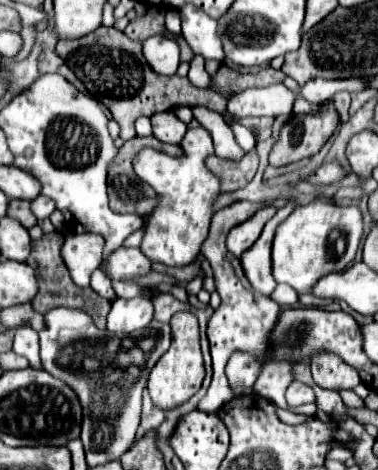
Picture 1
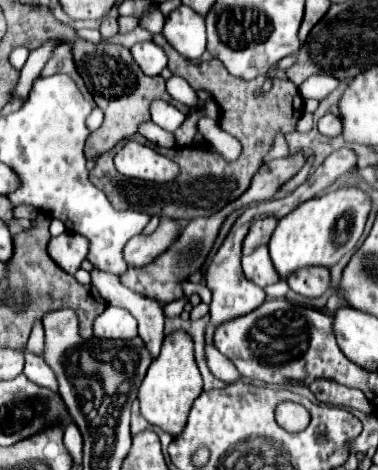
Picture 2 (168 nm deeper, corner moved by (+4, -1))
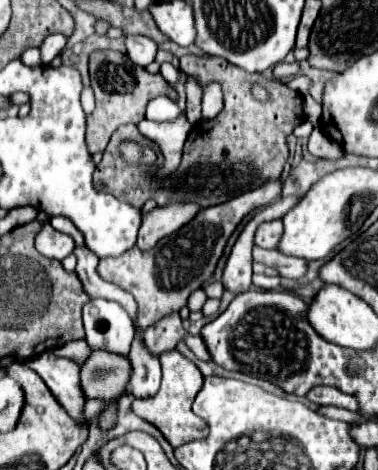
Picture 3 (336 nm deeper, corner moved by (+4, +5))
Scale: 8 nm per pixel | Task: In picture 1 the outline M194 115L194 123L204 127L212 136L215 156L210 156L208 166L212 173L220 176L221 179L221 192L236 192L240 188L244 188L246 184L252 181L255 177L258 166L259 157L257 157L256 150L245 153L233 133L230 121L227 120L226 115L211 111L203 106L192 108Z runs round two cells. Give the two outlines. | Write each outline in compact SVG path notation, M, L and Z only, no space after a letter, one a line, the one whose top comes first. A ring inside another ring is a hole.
M203 106L192 108L192 111L194 123L204 127L212 136L215 156L239 160L245 155L226 115L211 111Z
M256 150L245 153L239 160L210 156L208 166L212 173L220 176L221 192L236 192L244 188L255 177L259 157L257 157Z

